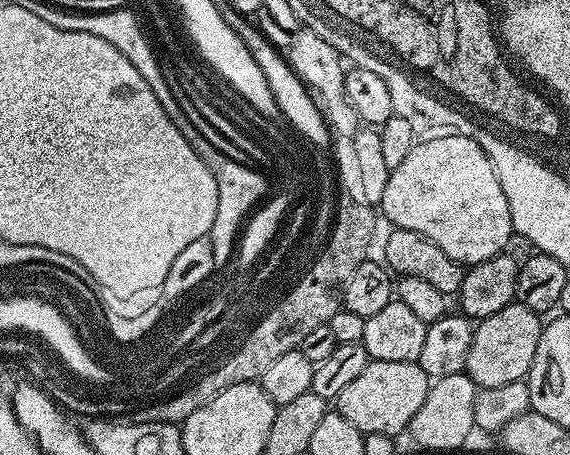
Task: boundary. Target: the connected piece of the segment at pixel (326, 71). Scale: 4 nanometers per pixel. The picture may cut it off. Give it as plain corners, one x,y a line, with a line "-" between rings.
302,27
292,37
288,55
294,58
292,68
300,77
302,84
309,89
313,104
326,119
326,126
329,127
331,134
335,138
340,137
344,141
350,141
359,131
360,120
357,112
350,107
349,101
346,99
346,71
344,70
344,60
338,54
338,50
332,45
328,45
328,41
324,41
324,37
320,37
320,33

